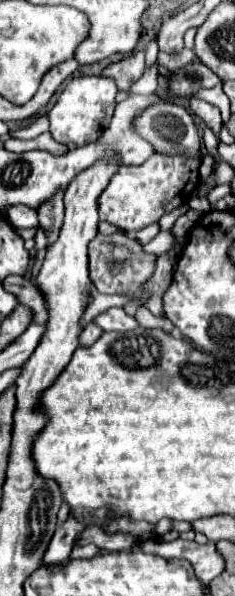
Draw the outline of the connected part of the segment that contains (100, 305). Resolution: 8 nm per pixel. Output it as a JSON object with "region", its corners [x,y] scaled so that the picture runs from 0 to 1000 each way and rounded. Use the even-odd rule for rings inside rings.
{"region":[[[404,492],[404,495],[396,495],[396,505],[387,505],[387,512],[362,518],[336,545],[362,549],[362,545],[370,545],[396,532],[413,532],[421,525],[438,525],[438,522],[455,522],[455,518],[472,518],[472,515],[532,515],[549,505],[557,505],[557,498],[438,498],[438,495],[413,495],[413,492]]]}

